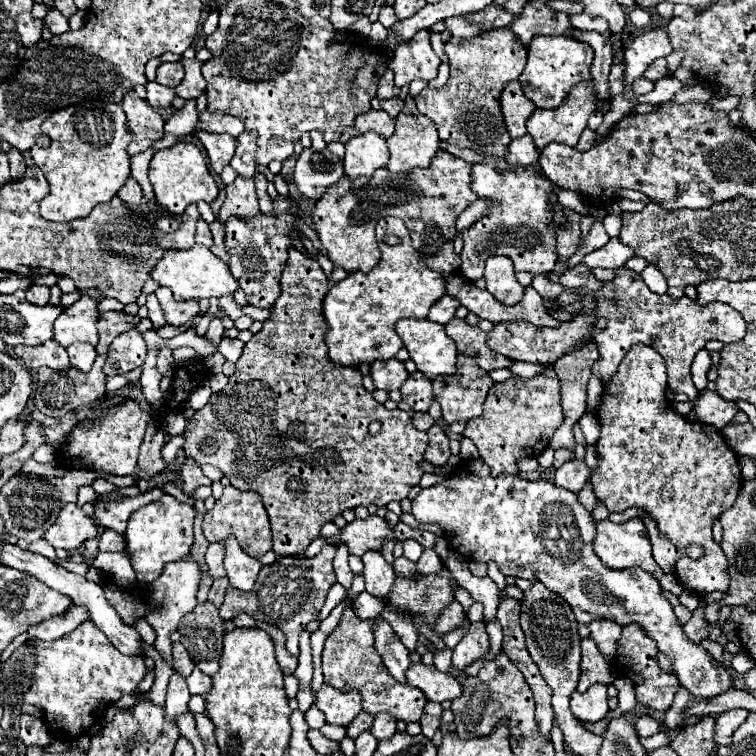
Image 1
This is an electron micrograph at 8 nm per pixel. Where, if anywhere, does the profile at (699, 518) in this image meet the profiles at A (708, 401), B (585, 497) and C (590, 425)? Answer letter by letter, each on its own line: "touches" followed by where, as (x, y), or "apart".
A: touches (708, 424)
B: touches (592, 488)
C: touches (599, 426)

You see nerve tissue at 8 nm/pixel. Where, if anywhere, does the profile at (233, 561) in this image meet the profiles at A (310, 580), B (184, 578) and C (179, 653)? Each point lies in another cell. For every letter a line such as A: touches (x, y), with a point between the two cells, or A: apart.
A: touches (253, 585)
B: apart
C: apart

